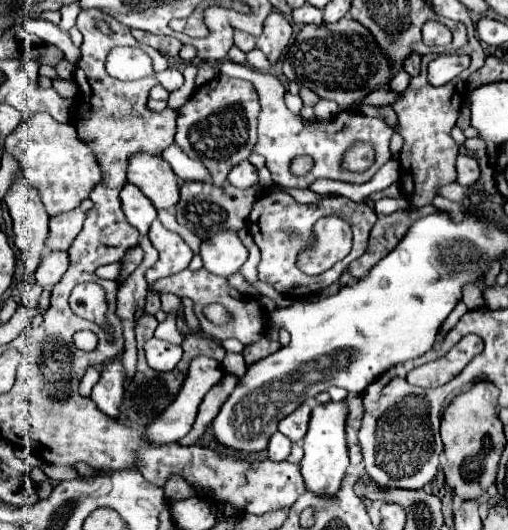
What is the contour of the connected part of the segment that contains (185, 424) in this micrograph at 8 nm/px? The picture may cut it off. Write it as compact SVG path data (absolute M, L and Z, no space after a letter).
M196 356L188 368L188 374L186 374L186 380L182 382L182 388L180 392L176 394L176 400L172 400L170 406L166 406L150 424L146 424L144 428L144 436L146 440L150 440L150 444L170 444L170 442L176 442L178 438L186 436L192 426L194 426L194 420L196 420L196 414L198 414L198 406L204 398L204 394L224 376L224 368L218 360L214 358L208 358L208 356Z

